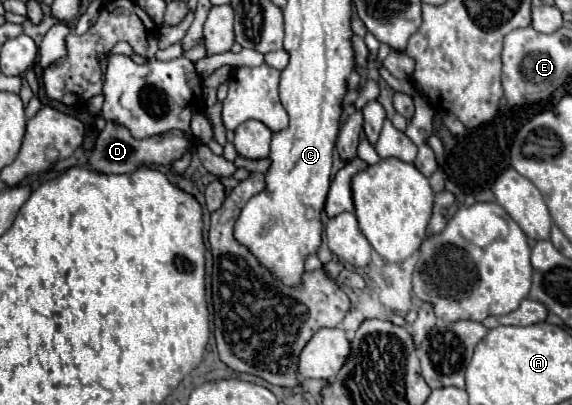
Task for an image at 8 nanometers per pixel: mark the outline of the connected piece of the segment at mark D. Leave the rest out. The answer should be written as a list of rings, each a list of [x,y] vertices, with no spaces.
[[[108,122],[96,140],[96,146],[94,146],[92,158],[90,158],[90,166],[92,166],[92,170],[100,170],[104,174],[124,174],[124,172],[136,170],[140,164],[170,164],[170,162],[182,158],[186,152],[190,152],[196,146],[198,146],[198,138],[188,138],[182,130],[168,130],[166,134],[138,140],[130,134],[130,130],[126,126]]]

